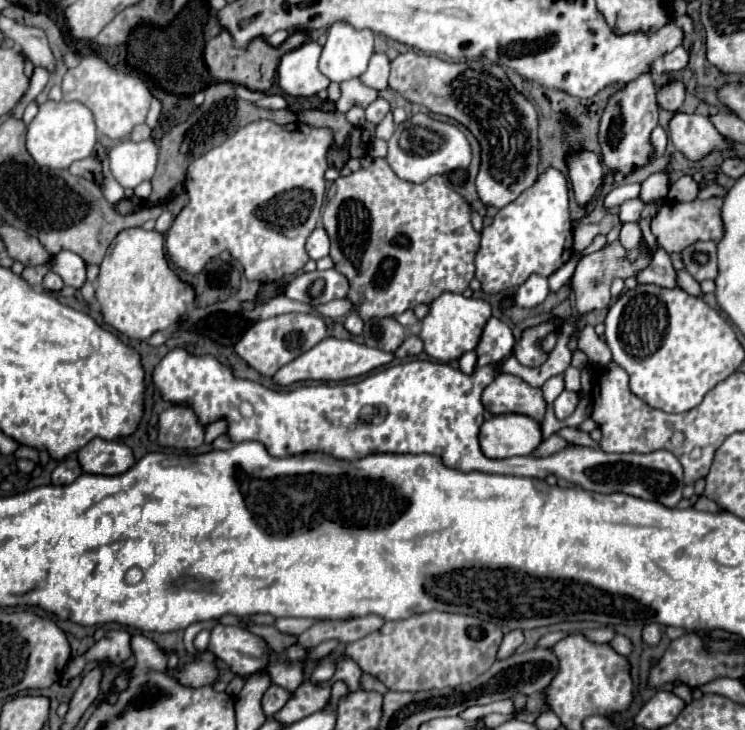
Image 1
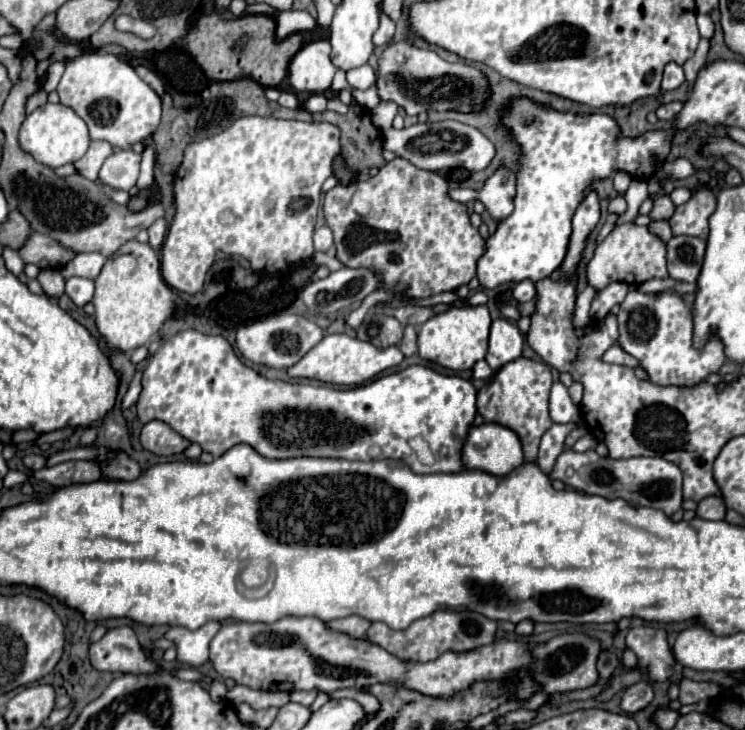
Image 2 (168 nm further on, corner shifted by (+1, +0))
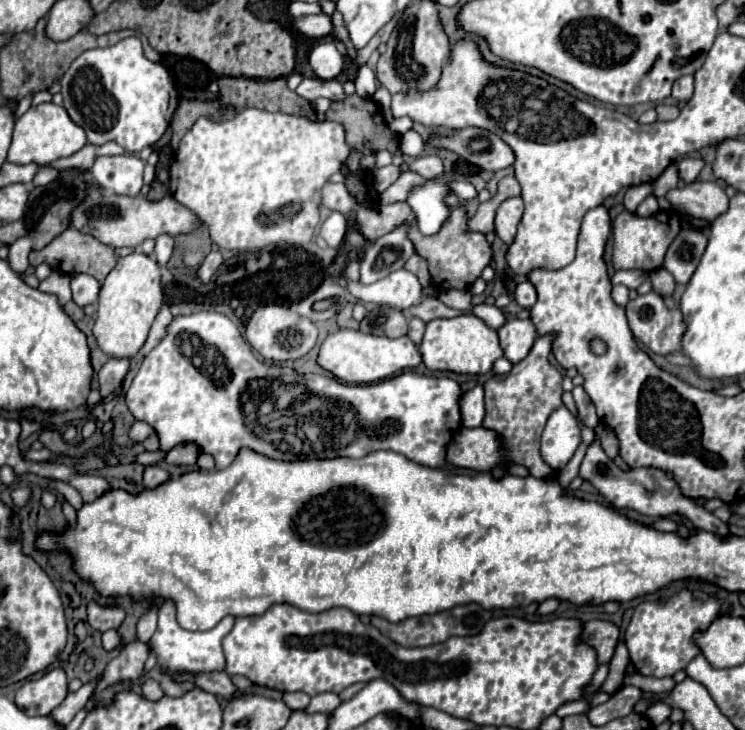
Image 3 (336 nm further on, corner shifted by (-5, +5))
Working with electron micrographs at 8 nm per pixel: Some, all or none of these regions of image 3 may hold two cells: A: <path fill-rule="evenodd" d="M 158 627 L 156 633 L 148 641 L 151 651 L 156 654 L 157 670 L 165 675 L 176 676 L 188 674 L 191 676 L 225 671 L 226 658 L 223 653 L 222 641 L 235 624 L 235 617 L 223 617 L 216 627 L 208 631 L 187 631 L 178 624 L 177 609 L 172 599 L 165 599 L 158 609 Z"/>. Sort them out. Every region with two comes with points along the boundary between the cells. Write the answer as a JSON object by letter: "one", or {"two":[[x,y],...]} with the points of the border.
{"A":"one"}

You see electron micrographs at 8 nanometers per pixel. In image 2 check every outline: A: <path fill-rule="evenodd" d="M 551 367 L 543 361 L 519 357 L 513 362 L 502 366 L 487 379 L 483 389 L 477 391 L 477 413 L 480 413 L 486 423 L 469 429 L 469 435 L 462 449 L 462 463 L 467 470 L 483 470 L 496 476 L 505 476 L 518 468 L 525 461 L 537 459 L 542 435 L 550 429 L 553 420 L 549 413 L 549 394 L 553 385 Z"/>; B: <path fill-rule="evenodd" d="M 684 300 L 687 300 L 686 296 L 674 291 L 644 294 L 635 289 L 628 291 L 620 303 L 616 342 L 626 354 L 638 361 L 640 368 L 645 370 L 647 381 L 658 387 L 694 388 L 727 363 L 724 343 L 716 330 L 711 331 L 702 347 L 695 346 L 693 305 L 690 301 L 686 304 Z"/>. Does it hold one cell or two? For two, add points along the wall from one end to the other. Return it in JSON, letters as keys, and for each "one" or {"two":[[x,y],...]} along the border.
{"A":{"two":[[486,422],[490,421],[506,425],[519,437],[524,461]]},"B":"one"}

